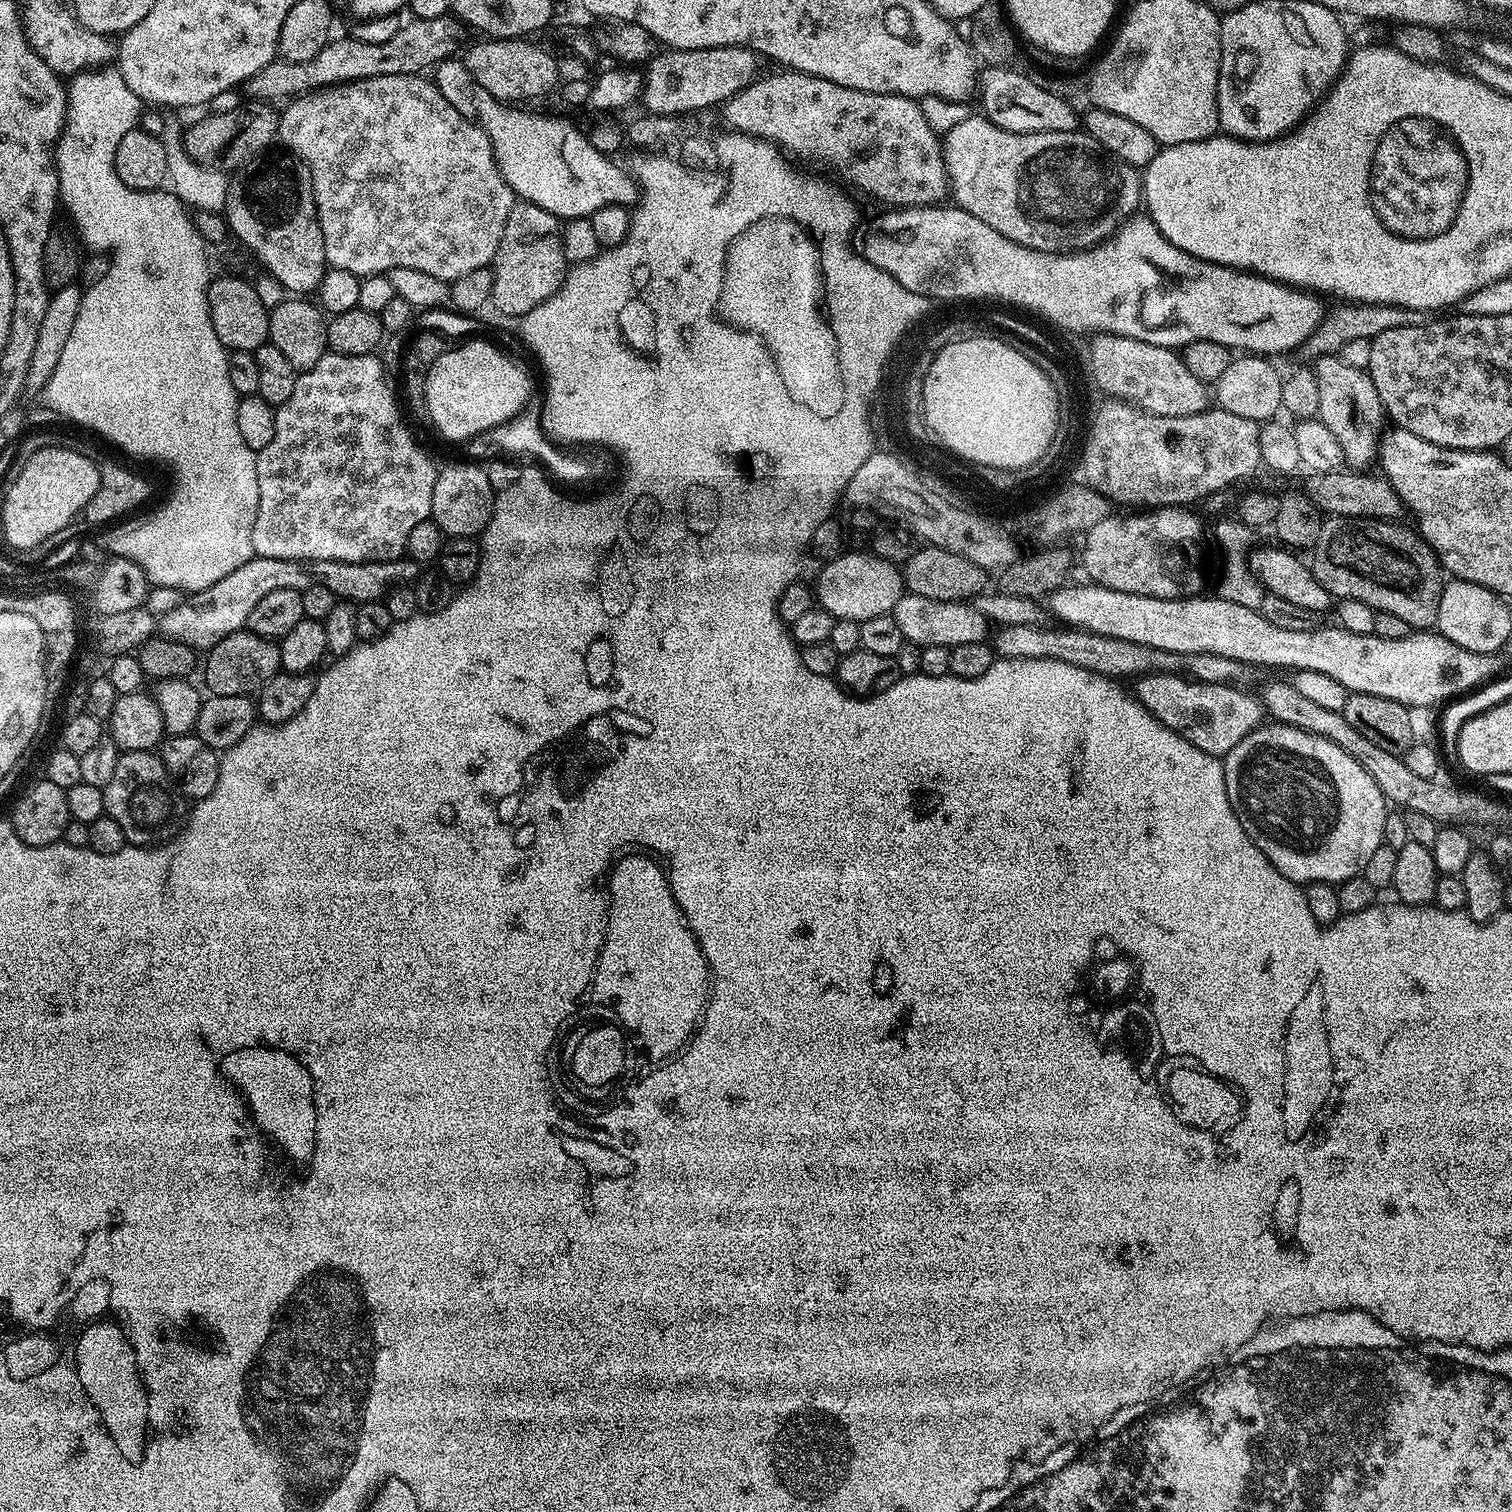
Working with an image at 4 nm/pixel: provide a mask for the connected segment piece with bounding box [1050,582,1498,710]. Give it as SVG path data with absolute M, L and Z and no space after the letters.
M1084 582L1081 588L1071 588L1065 586L1058 589L1057 592L1052 593L1050 597L1050 610L1062 620L1066 620L1067 625L1077 626L1086 632L1093 632L1094 634L1102 634L1110 638L1125 639L1128 642L1142 643L1143 646L1157 647L1158 650L1178 651L1182 654L1214 654L1222 658L1230 658L1237 660L1241 666L1248 666L1248 664L1257 664L1260 668L1288 668L1287 670L1295 670L1301 668L1302 670L1318 670L1322 674L1327 674L1330 678L1335 678L1337 682L1342 682L1342 686L1348 689L1349 693L1365 692L1366 694L1378 694L1382 698L1390 698L1397 700L1399 704L1407 704L1409 709L1417 710L1416 708L1428 708L1431 704L1443 705L1445 702L1451 701L1453 698L1463 697L1465 694L1471 693L1473 690L1479 689L1485 682L1491 681L1497 675L1496 672L1496 659L1497 653L1494 652L1475 652L1474 650L1466 650L1462 646L1458 646L1454 642L1450 642L1450 638L1441 636L1439 631L1436 630L1414 630L1406 638L1382 638L1375 634L1367 636L1366 634L1350 634L1350 630L1339 626L1331 626L1332 628L1319 628L1313 626L1306 630L1281 630L1280 627L1274 626L1270 622L1266 622L1266 618L1257 609L1250 606L1238 606L1238 602L1230 602L1224 599L1219 594L1213 596L1200 596L1201 594L1193 594L1187 598L1177 598L1175 600L1167 600L1166 598L1154 598L1153 596L1143 596L1142 594L1130 594L1122 590L1110 590L1104 588L1095 582Z

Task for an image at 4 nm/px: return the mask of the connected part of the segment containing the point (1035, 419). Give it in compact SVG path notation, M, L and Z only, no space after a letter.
M991 334L982 336L969 335L967 338L955 339L952 343L945 345L937 353L936 357L933 358L933 364L925 375L922 413L924 423L927 424L931 435L937 441L940 439L950 451L957 452L962 459L972 460L971 463L973 465L985 464L986 466L996 468L1018 469L1038 462L1047 453L1047 448L1050 446L1051 440L1055 436L1056 427L1059 425L1060 404L1056 390L1050 382L1050 378L1035 365L1034 360L1028 354L1012 349L1010 346L1004 344L1003 339L996 337L995 340Z

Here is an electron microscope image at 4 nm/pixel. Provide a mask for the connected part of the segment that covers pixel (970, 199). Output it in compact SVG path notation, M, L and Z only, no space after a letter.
M969 114L958 126L954 126L949 132L942 136L942 153L944 157L944 169L948 172L948 186L950 196L955 207L966 210L974 214L981 222L986 222L986 226L998 230L1010 242L1018 242L1027 248L1042 250L1043 252L1074 252L1082 248L1090 248L1102 240L1108 239L1122 223L1125 214L1132 214L1137 211L1136 207L1142 204L1142 176L1139 171L1126 170L1125 165L1121 164L1115 156L1111 156L1094 138L1090 138L1088 133L1083 130L1075 132L1011 132L1002 130L994 122L990 122L983 115Z

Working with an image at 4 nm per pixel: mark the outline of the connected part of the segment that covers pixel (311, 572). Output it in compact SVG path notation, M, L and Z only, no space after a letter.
M253 555L234 574L226 574L214 586L193 592L170 614L159 617L159 635L174 642L182 642L197 650L212 648L222 638L241 631L247 625L254 606L273 590L298 590L304 592L312 584L325 584L341 601L365 604L367 600L380 600L388 589L412 582L421 575L421 565L414 560L401 558L386 562L338 562L337 560L283 560Z

